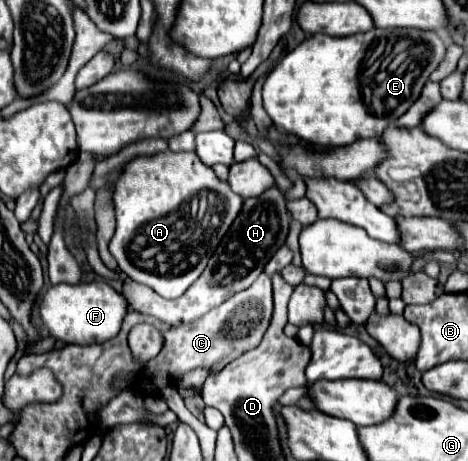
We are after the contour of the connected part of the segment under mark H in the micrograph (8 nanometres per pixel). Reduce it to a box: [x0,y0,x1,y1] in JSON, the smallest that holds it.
[123,188,289,326]

